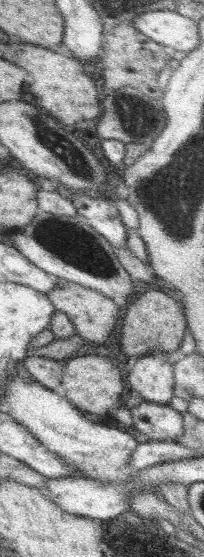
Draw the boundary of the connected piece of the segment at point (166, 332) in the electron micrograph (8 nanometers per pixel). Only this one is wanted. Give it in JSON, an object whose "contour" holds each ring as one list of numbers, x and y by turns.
{"contour":[[139,287,132,304,124,309,124,319,120,319,120,345,129,357,142,356,157,349,162,353,179,352,184,334,187,333,185,309,180,300,166,290]]}

